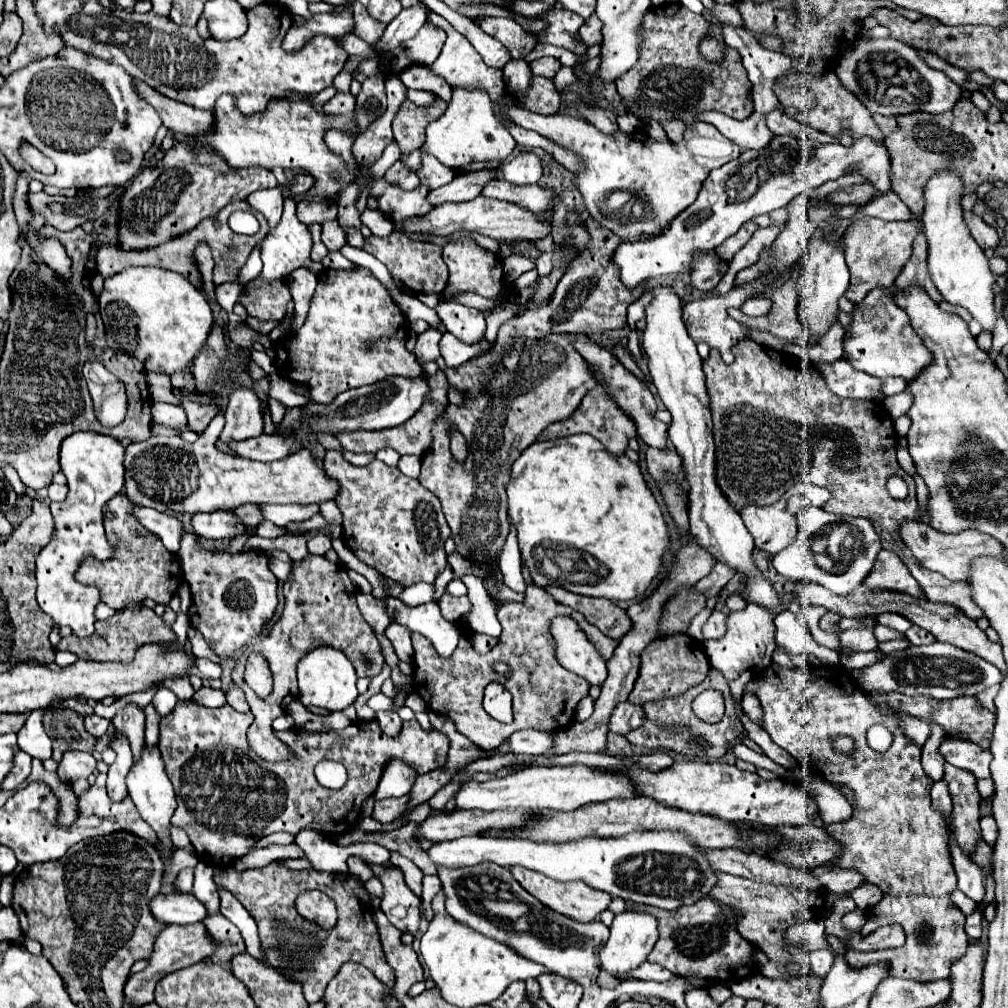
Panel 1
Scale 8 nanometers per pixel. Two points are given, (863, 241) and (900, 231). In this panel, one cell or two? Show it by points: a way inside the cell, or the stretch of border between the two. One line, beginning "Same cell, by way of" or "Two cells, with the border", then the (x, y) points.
Same cell, by way of (897, 234)

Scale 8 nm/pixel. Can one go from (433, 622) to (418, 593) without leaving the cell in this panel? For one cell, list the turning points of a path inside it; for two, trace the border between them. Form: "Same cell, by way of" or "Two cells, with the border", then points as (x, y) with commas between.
Two cells, with the border (397, 597), (399, 600), (401, 600), (401, 602), (404, 602), (407, 606), (410, 607), (417, 607), (421, 604), (426, 604), (427, 602), (432, 601)

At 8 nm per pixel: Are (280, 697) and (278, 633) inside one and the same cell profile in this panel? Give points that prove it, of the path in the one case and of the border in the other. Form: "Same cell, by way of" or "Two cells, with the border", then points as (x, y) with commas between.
Same cell, by way of (280, 689), (274, 648)

